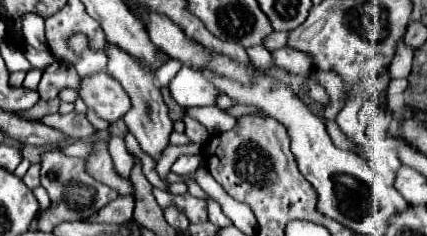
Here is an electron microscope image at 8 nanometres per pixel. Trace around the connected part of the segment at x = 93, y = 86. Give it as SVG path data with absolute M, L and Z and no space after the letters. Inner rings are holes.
M107 72L83 78L79 96L89 108L97 112L99 118L107 120L109 124L123 118L123 114L131 110L131 98L123 90L123 86L117 84L115 78L111 78Z

